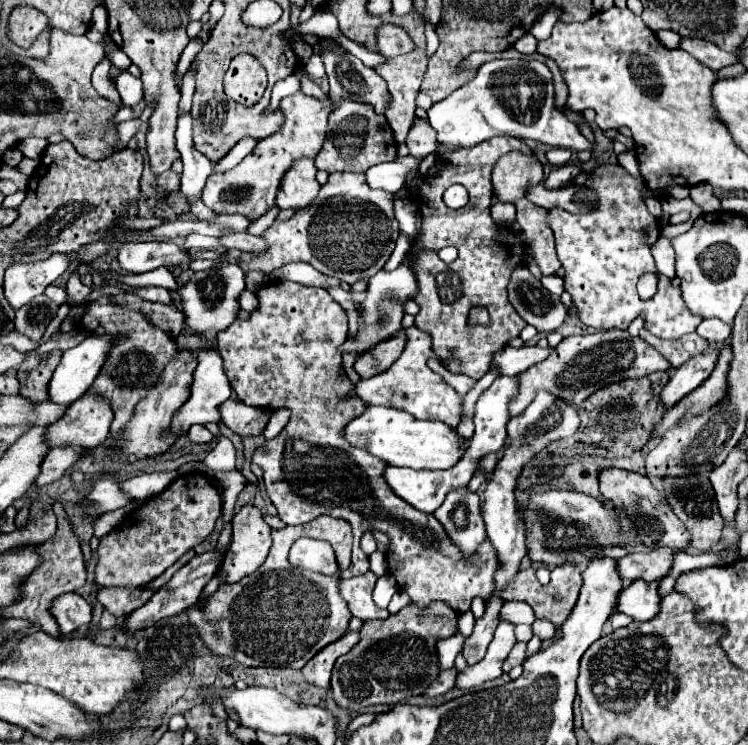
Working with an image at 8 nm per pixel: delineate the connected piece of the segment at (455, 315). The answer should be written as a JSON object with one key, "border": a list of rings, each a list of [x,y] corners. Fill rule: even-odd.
{"border":[[[494,137],[472,149],[452,151],[452,155],[448,155],[444,147],[438,147],[442,161],[440,175],[420,177],[410,187],[424,215],[422,245],[426,247],[416,265],[416,279],[420,287],[420,293],[414,299],[420,305],[420,313],[416,315],[416,327],[432,337],[432,351],[454,375],[464,373],[472,379],[484,377],[488,373],[492,353],[500,351],[508,343],[508,339],[518,337],[520,331],[526,327],[524,319],[510,305],[506,287],[512,269],[518,265],[518,261],[522,261],[528,243],[532,257],[536,259],[544,275],[554,275],[560,269],[560,261],[554,249],[554,235],[546,225],[548,209],[536,207],[526,199],[516,203],[518,223],[520,227],[524,227],[520,235],[512,233],[508,227],[502,229],[490,217],[492,167],[502,155],[514,149],[532,153],[532,149],[516,137]],[[454,183],[464,185],[470,195],[468,205],[462,209],[450,209],[442,199],[442,193]],[[448,245],[454,245],[458,249],[458,259],[452,263],[444,263],[436,255],[438,249]],[[472,307],[486,307],[486,311],[490,313],[488,327],[468,327],[468,315]],[[450,357],[452,361],[448,361]]]}

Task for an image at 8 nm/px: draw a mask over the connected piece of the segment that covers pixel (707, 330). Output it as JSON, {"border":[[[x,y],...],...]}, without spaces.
{"border":[[[704,319],[696,331],[706,341],[720,343],[720,345],[730,341],[730,337],[732,337],[732,327],[726,325],[724,321],[718,321],[718,319]]]}

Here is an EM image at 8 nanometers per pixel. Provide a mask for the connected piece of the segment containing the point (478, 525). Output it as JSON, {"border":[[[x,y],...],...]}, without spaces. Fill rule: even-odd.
{"border":[[[468,487],[452,489],[444,503],[434,511],[434,517],[440,519],[450,539],[464,551],[472,555],[476,547],[486,539],[486,525],[480,513],[478,493],[468,491]]]}

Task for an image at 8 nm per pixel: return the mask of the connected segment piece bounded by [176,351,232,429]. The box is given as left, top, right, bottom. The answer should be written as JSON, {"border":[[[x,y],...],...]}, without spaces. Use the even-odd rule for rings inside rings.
{"border":[[[200,351],[200,367],[196,367],[192,397],[176,415],[176,427],[192,427],[194,423],[222,423],[218,407],[230,397],[232,387],[222,369],[216,351]]]}

